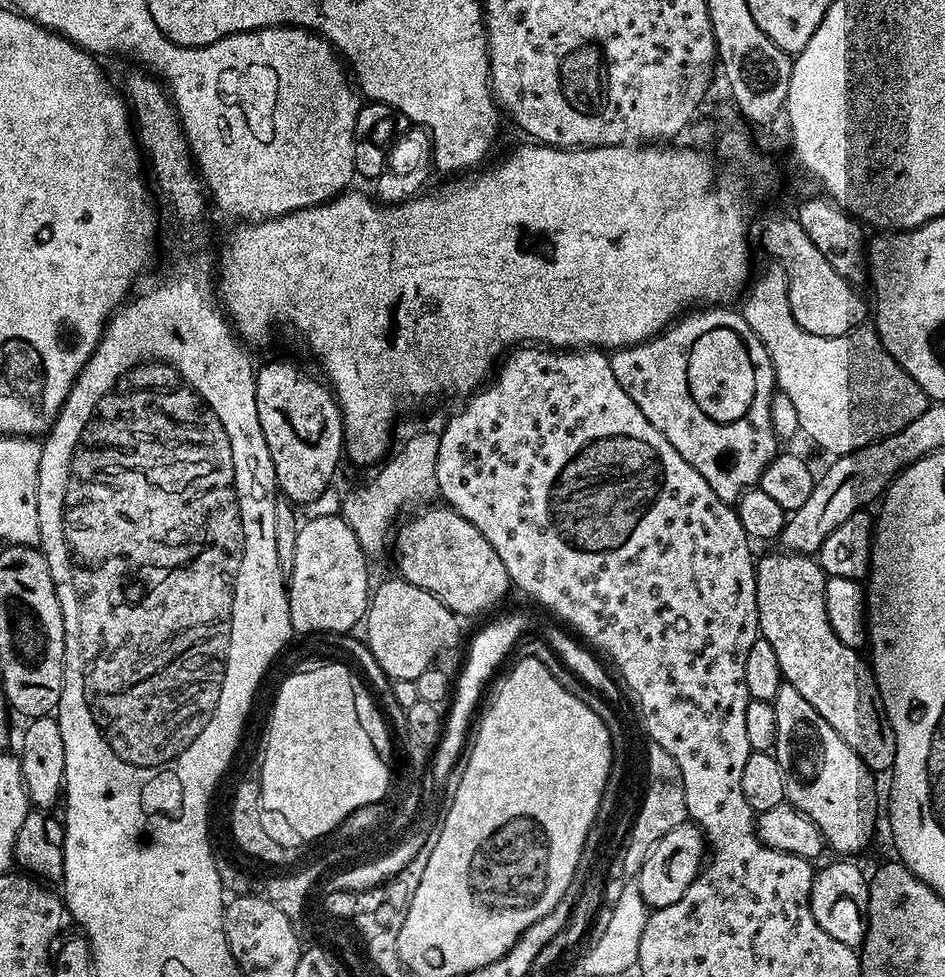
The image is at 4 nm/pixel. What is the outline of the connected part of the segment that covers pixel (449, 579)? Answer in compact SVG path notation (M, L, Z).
M440 502L421 508L417 516L395 529L397 573L406 582L434 594L457 617L490 611L510 589L506 566L494 554L494 546L453 508Z

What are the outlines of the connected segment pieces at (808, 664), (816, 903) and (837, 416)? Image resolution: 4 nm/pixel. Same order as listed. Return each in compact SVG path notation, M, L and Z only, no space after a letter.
M775 550L755 561L756 566L756 613L759 635L774 648L778 658L783 683L794 686L826 722L862 758L873 773L887 773L896 763L896 735L884 709L884 700L876 684L869 661L860 657L857 649L846 646L834 634L826 618L826 577L820 569L819 559L802 552Z
M836 858L833 864L828 864L824 869L817 871L812 877L812 913L830 934L830 938L842 942L842 946L850 946L854 949L864 947L866 930L868 929L868 911L870 910L870 890L868 889L869 877L855 864L852 858Z
M771 267L757 280L755 277L754 283L747 289L742 311L744 321L754 330L754 334L764 343L770 354L776 371L776 387L792 403L801 430L822 451L829 452L829 457L835 458L850 454L862 446L910 426L910 422L914 422L914 418L918 418L918 414L928 408L928 395L886 351L875 331L864 326L840 337L819 337L818 334L808 333L791 316L790 301L787 298L787 275L781 267Z

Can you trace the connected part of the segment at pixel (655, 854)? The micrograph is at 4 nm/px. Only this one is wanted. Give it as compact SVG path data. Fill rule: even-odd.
M685 822L674 826L674 830L662 834L658 842L650 850L646 862L642 862L642 870L634 877L634 882L642 894L645 904L649 909L674 906L682 894L694 882L694 878L700 873L706 863L706 841L704 834L697 824Z

